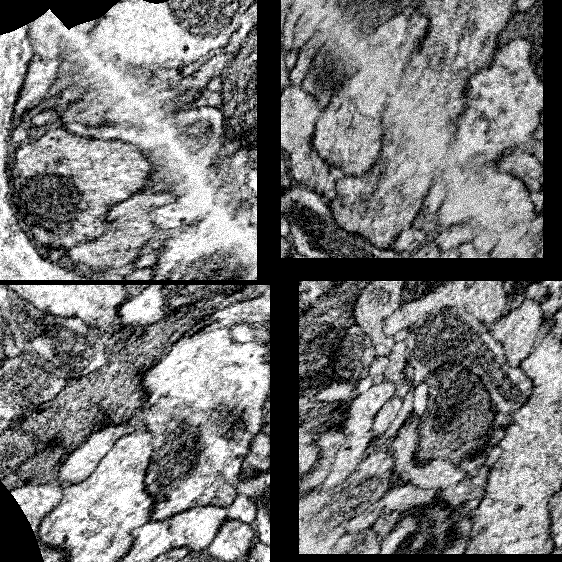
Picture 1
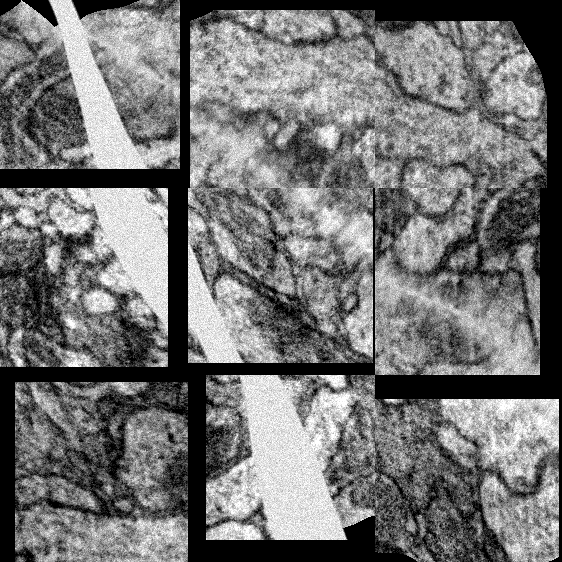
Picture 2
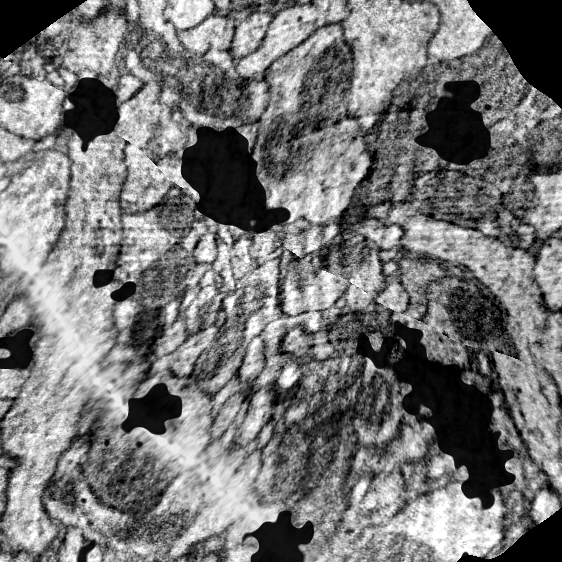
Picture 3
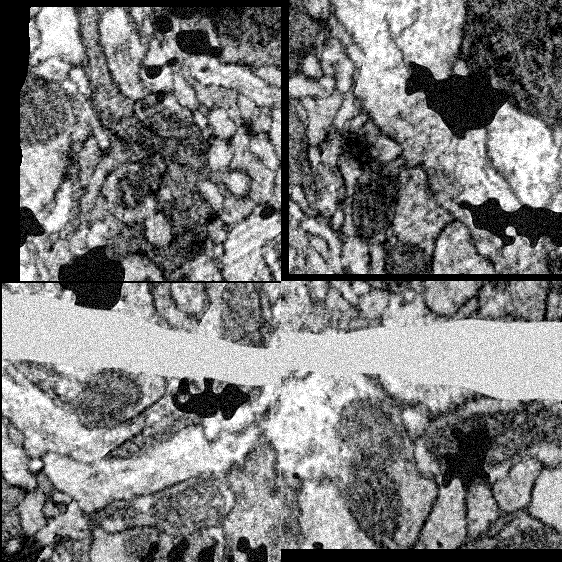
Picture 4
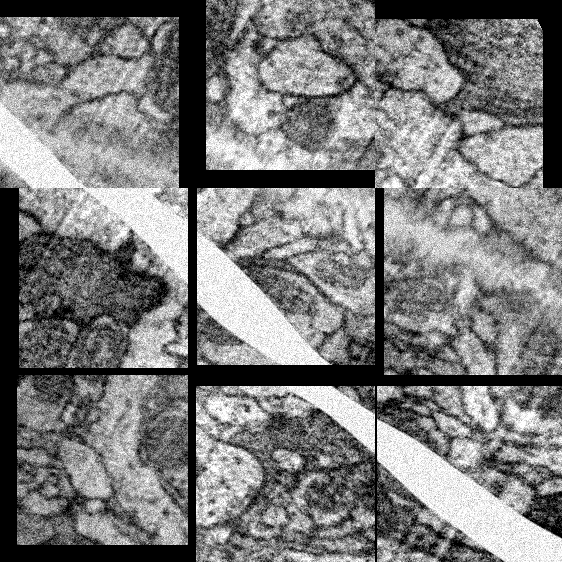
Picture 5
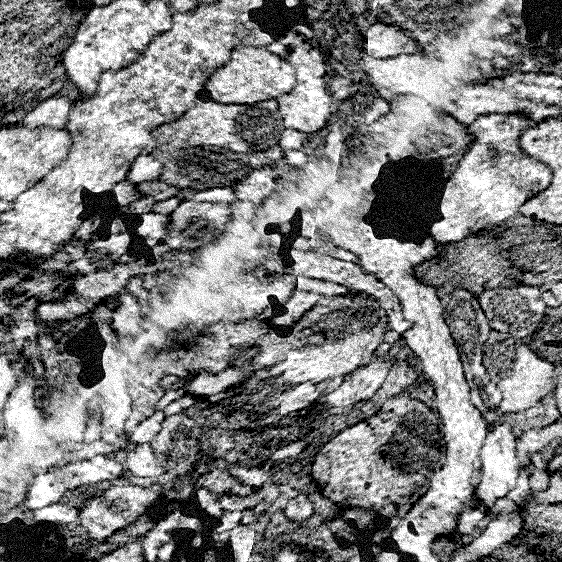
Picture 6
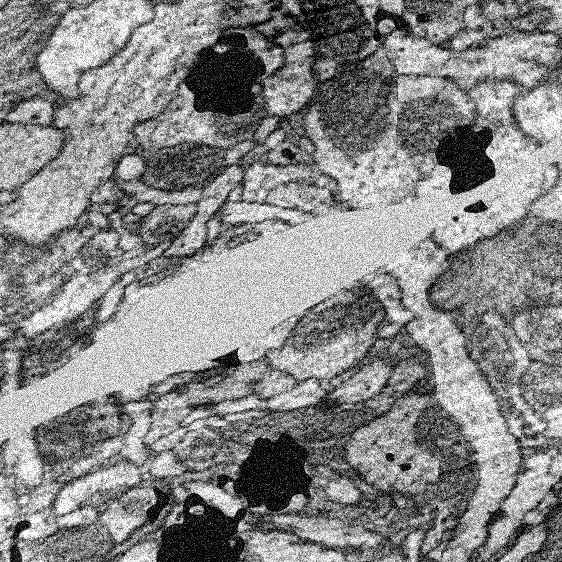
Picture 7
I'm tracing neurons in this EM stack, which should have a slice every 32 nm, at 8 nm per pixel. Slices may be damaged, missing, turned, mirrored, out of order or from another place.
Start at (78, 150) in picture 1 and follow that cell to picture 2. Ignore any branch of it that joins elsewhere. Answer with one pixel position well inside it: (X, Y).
(168, 463)

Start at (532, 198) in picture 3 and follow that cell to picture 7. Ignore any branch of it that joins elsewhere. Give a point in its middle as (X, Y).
(548, 389)

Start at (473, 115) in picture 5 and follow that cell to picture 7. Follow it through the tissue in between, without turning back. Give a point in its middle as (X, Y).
(38, 112)

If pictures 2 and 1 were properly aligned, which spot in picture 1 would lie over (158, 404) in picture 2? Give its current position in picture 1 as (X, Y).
(154, 167)

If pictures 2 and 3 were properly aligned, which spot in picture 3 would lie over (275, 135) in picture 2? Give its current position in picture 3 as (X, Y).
(122, 361)

